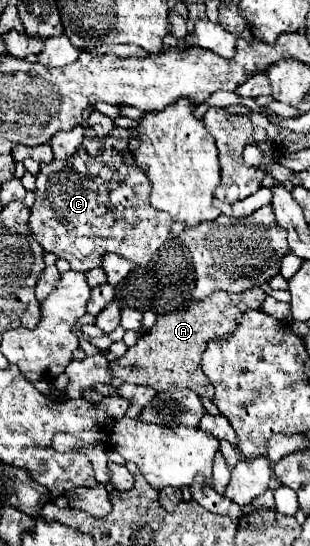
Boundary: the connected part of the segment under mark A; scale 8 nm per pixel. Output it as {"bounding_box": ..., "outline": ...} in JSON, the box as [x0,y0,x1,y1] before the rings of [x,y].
{"bounding_box":[112,288,266,396],"outline":[[[262,288],[246,290],[240,294],[226,294],[226,292],[214,292],[210,294],[210,300],[198,300],[192,302],[188,308],[182,308],[182,304],[174,306],[170,314],[158,316],[156,324],[140,336],[140,340],[128,348],[122,360],[112,362],[112,374],[132,384],[142,386],[154,386],[160,390],[184,390],[190,388],[198,396],[214,396],[214,386],[210,386],[210,380],[204,376],[200,366],[200,354],[206,348],[206,342],[216,336],[228,336],[234,332],[240,316],[248,308],[260,308],[266,294]]]}

